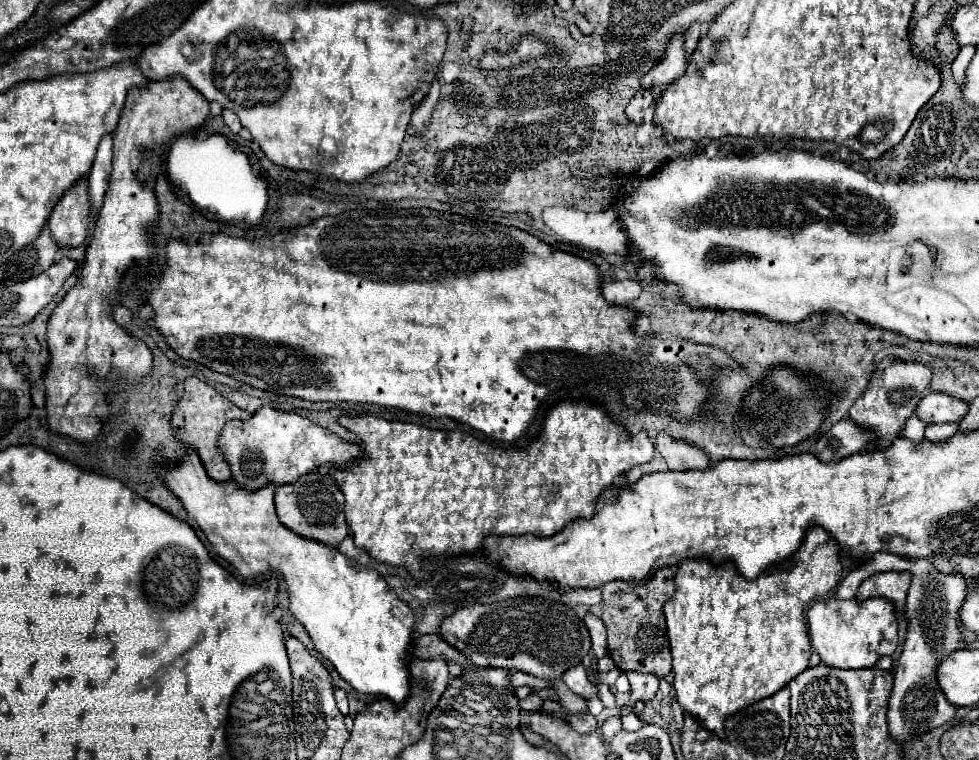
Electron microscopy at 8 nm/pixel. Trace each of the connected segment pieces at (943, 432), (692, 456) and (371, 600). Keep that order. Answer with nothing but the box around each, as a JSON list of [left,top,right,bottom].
[[925,424,957,442],[655,432,709,470],[155,450,415,704]]

